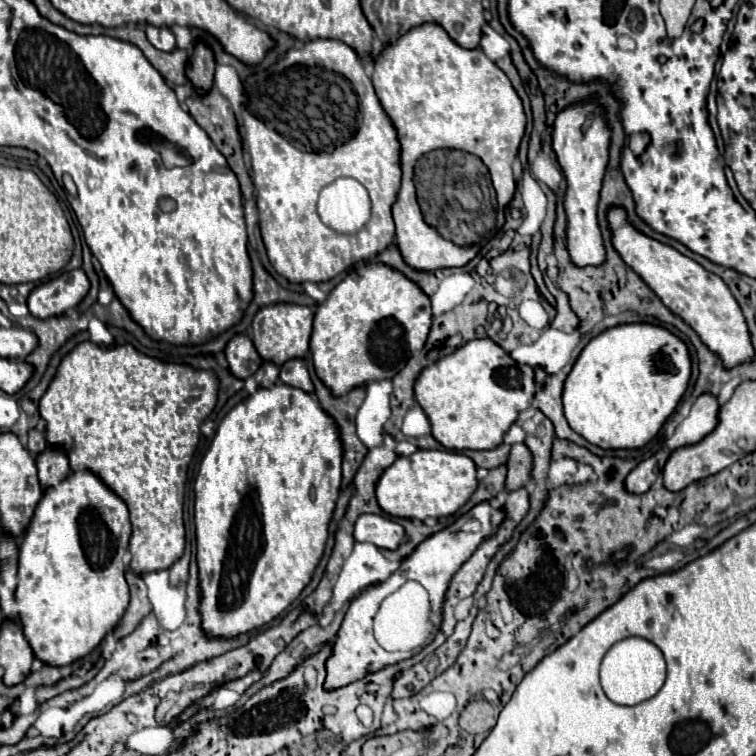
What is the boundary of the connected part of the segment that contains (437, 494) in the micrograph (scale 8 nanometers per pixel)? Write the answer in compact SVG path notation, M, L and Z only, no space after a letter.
M418 450L412 456L398 456L396 462L384 470L384 474L376 486L376 498L378 498L378 504L382 506L382 510L388 512L390 516L426 520L426 518L452 516L466 504L466 500L474 494L476 488L478 488L476 464L466 454L448 452L448 450Z

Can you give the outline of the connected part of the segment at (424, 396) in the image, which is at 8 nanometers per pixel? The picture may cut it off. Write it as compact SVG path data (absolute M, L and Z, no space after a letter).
M490 338L472 340L458 348L454 354L440 358L422 370L414 386L416 402L426 412L432 424L432 436L448 450L492 450L502 444L504 434L516 422L518 414L530 408L536 392L534 370L530 366L520 366Z

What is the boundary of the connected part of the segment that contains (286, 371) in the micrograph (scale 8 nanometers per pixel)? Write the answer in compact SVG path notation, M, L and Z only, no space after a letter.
M288 360L282 368L280 368L280 380L284 384L294 384L294 388L302 388L304 392L314 392L312 380L308 376L306 364L302 360Z

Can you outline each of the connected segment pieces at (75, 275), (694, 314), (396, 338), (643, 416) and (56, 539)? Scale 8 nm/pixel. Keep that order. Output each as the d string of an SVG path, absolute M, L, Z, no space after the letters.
M82 268L70 270L52 278L32 290L28 308L36 318L62 316L68 308L74 308L90 290L90 280Z
M610 208L610 212L606 212L606 218L614 250L622 256L622 260L656 292L664 306L670 308L670 312L678 314L686 324L690 324L698 332L702 342L722 358L726 368L752 360L754 350L750 344L748 326L744 322L738 302L734 300L730 288L726 288L720 276L708 272L698 262L680 254L672 246L638 232L626 220L624 208Z
M358 264L316 310L314 330L310 336L316 376L324 382L332 396L344 396L352 388L360 388L370 380L392 380L406 366L406 360L424 348L430 322L430 298L414 282L386 264Z
M644 322L622 324L604 330L580 352L564 384L564 416L574 432L602 450L642 448L676 410L690 374L688 346L676 334Z
M72 472L64 482L44 492L18 550L16 588L20 626L38 660L44 664L72 664L90 654L102 638L118 626L130 600L124 580L128 540L130 520L126 504L92 472Z

